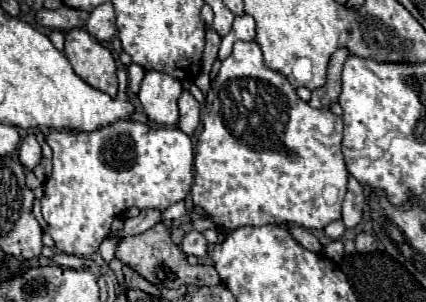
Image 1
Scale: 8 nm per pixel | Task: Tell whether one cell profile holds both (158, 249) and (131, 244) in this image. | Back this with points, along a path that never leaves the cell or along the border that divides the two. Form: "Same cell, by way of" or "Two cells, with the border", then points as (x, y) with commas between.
Same cell, by way of (147, 238)

